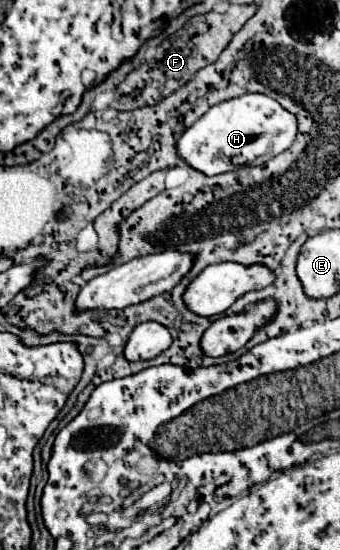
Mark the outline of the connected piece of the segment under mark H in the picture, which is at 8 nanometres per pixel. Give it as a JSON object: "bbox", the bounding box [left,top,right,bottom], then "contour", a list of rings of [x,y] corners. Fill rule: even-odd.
{"bbox":[177,93,297,175],"contour":[[[245,93],[241,97],[213,105],[179,139],[177,155],[195,171],[221,175],[239,167],[261,165],[263,161],[291,147],[297,133],[297,119],[275,99],[263,93]]]}

